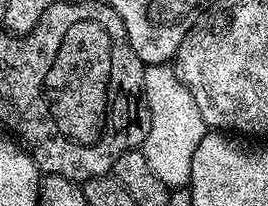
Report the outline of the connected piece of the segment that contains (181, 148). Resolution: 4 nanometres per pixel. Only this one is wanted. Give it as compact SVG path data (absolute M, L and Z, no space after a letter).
M172 65L145 67L145 99L149 105L151 128L147 132L145 142L140 150L145 154L151 172L163 180L170 188L188 187L191 176L191 156L195 156L195 148L199 148L199 140L207 133L203 116L199 116L199 108L195 108L195 100L191 92L178 80L177 71Z

